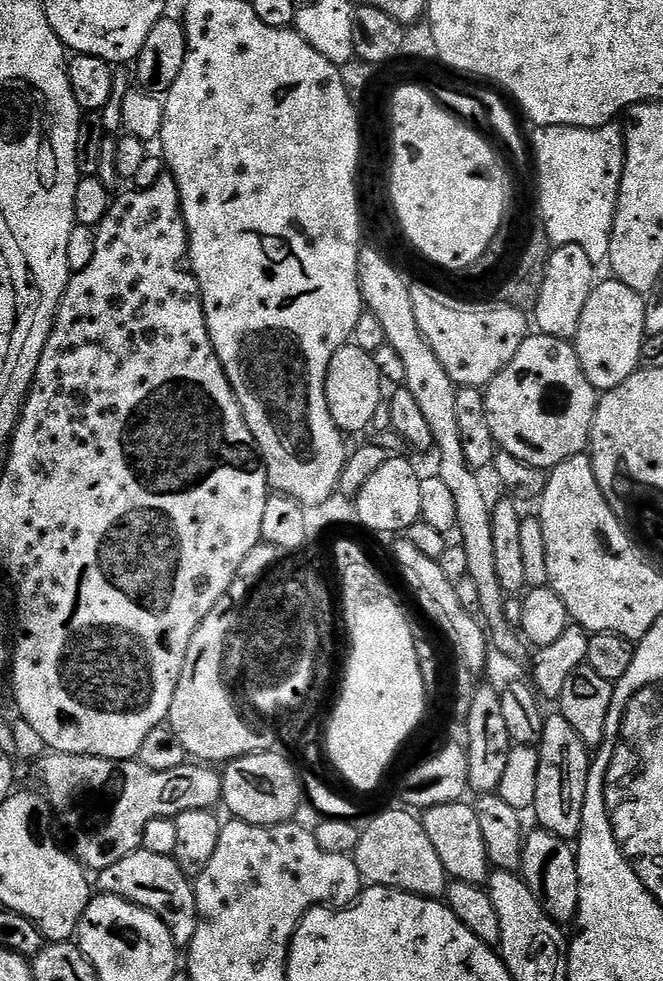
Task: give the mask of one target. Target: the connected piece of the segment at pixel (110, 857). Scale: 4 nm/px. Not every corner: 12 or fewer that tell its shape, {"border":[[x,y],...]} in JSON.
{"border":[[48,754],[47,803],[85,869],[142,848],[146,822],[215,809],[203,762]]}

